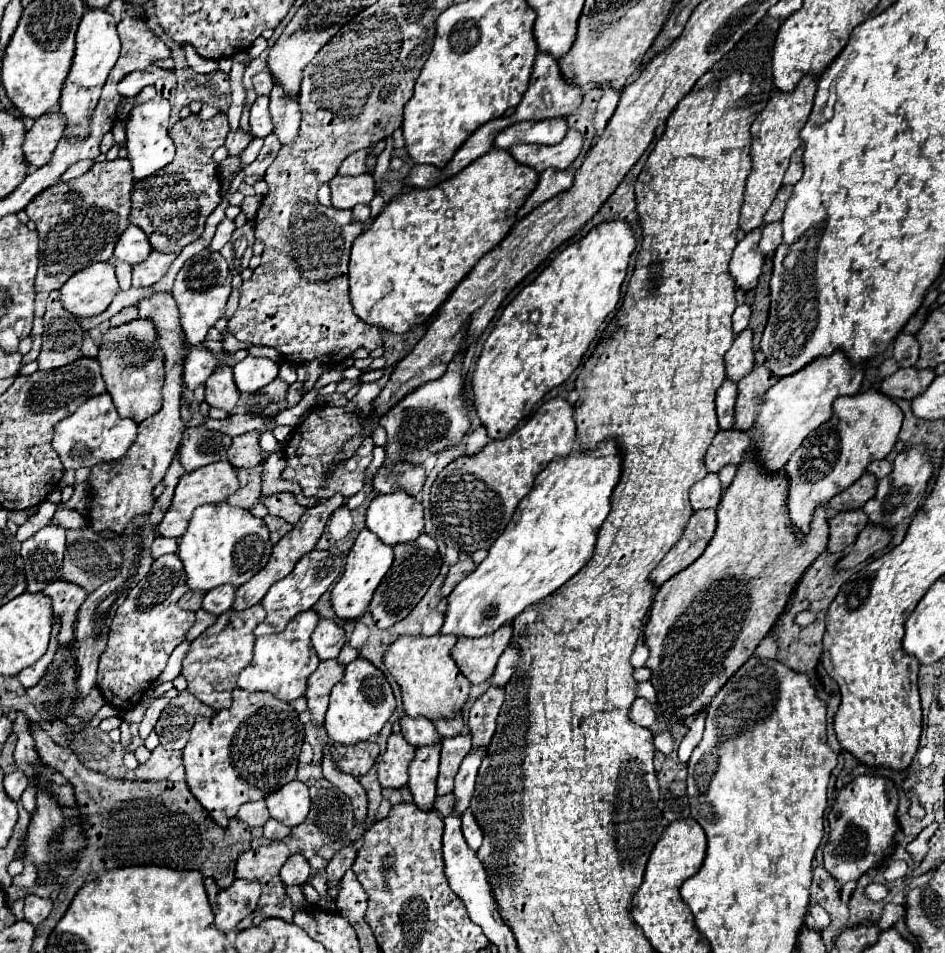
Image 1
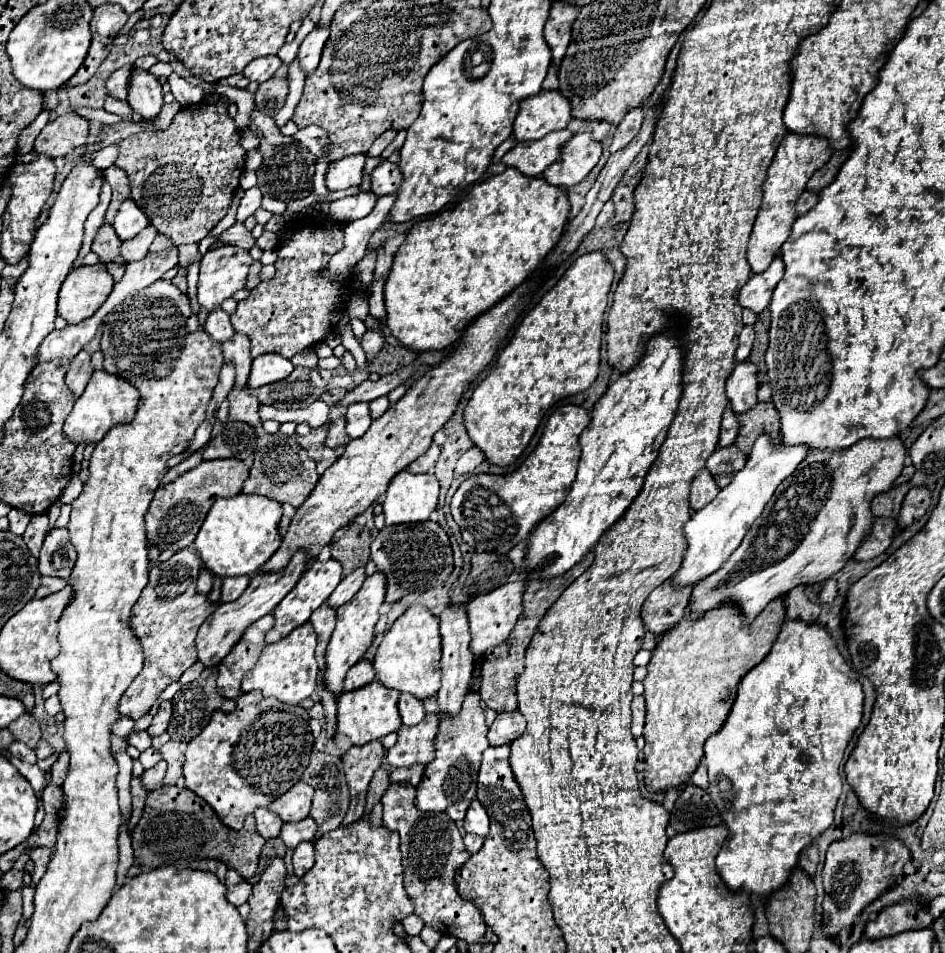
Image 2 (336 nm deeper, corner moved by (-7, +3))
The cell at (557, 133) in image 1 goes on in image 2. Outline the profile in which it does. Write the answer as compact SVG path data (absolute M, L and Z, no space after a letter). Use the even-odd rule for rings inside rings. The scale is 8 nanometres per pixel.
M541 89L539 93L527 97L519 105L515 119L515 137L519 141L541 139L551 131L565 129L571 121L571 105L559 91Z

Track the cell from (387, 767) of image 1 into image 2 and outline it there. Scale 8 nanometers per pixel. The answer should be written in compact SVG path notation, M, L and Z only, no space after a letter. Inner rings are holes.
M427 715L419 725L413 727L401 727L397 731L397 743L387 751L387 761L393 767L411 767L411 765L427 765L433 757L435 757L435 735L437 735L437 725L439 725L439 717L437 715Z

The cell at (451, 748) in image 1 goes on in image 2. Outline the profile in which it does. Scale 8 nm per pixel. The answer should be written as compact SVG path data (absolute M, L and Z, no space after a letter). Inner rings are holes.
M469 691L465 695L465 701L457 715L441 715L435 747L435 759L425 767L425 775L417 785L415 805L419 811L445 811L453 803L471 801L475 797L481 755L489 747L487 723L477 691Z

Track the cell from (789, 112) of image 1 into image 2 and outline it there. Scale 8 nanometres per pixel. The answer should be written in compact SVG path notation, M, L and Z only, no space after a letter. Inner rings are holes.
M787 133L781 147L777 149L777 155L769 167L769 177L763 183L763 205L759 209L759 215L755 219L751 237L749 237L749 247L747 247L747 259L751 265L753 273L763 273L767 271L769 263L775 259L779 253L781 245L787 241L791 233L791 225L797 219L795 203L797 197L805 191L807 181L811 175L823 167L831 157L831 147L825 139L821 137L807 137L807 135L795 135Z

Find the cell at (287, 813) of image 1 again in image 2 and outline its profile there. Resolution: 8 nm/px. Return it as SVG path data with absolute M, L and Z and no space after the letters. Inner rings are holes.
M295 783L287 793L283 793L279 799L275 799L269 809L277 813L283 821L301 821L309 815L313 799L313 787L305 783Z

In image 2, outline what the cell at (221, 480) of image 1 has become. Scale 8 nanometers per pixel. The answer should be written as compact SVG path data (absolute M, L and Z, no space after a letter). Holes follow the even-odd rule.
M203 459L197 467L185 471L175 481L161 485L155 491L155 497L145 515L147 545L159 547L159 551L165 549L181 551L189 547L195 541L197 531L203 525L213 501L219 497L233 497L241 493L243 481L247 477L249 477L249 467L239 459L215 459L215 461Z

